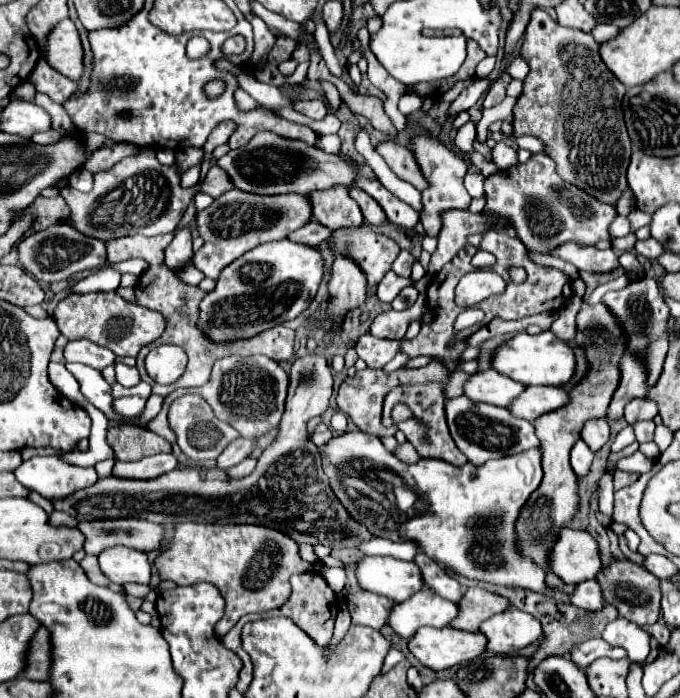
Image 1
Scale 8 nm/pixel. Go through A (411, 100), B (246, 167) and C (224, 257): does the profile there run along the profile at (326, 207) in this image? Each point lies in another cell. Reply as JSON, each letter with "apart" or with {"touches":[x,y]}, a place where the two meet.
{"A":"apart","B":{"touches":[329,187]},"C":{"touches":[309,206]}}

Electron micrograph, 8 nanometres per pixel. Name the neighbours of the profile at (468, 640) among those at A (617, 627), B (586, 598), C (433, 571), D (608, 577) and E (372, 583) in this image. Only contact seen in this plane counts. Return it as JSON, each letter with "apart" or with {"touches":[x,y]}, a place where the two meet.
{"A":"apart","B":"apart","C":"apart","D":"apart","E":"apart"}

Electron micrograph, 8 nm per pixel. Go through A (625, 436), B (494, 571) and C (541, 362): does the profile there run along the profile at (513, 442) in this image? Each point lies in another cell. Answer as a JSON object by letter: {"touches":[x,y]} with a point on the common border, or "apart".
{"A":"apart","B":{"touches":[503,457]},"C":"apart"}

